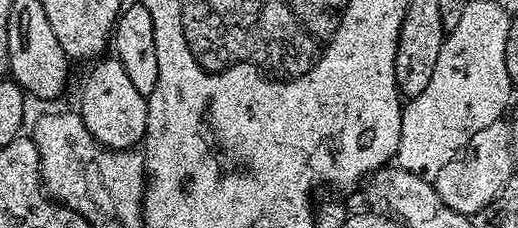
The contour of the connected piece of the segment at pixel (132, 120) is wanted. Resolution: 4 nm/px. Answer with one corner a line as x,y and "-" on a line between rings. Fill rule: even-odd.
116,59
105,60
98,60
94,64
98,65
85,77
85,86
81,89
79,114
87,129
93,133
95,140
100,141
106,148
132,150
135,145
133,141
140,142
147,127
149,103
143,99
143,95
136,87
131,87
131,78
127,76
127,71
123,71
123,63
119,63

